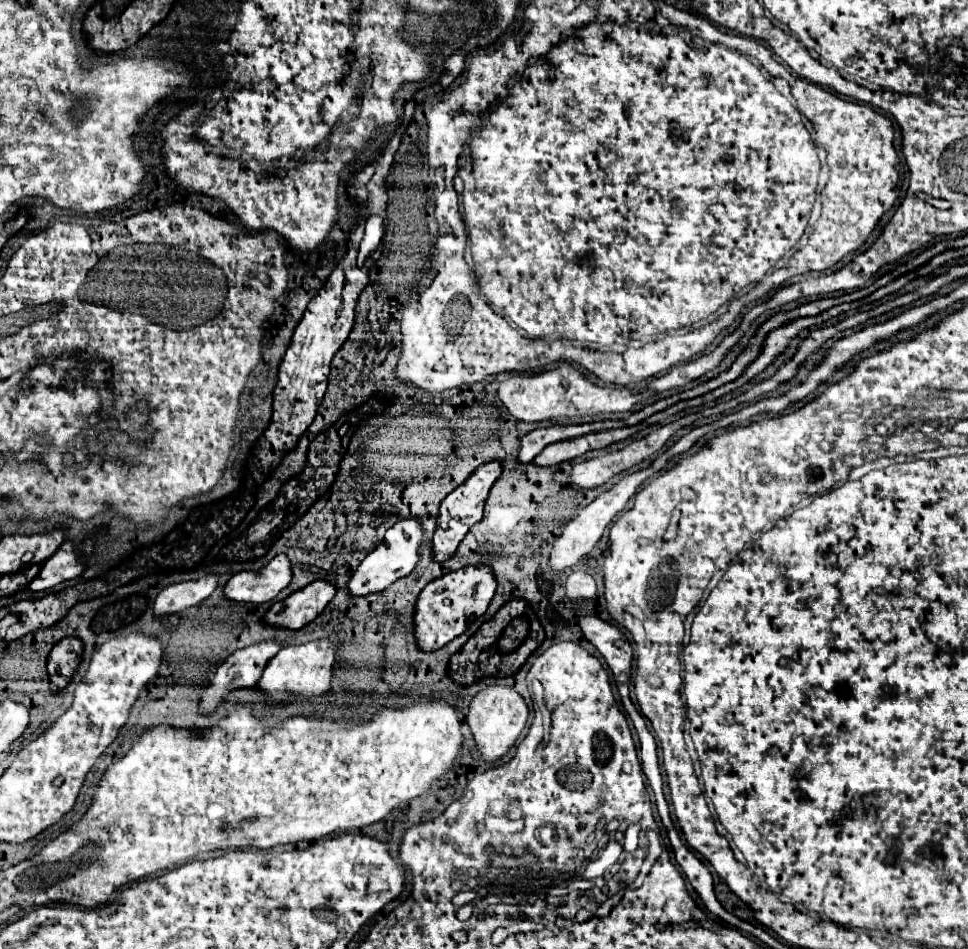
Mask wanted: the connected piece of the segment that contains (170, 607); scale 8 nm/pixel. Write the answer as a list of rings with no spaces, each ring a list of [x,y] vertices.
[[[206,576],[196,582],[182,582],[182,584],[172,584],[166,586],[156,602],[154,602],[154,618],[164,618],[176,612],[182,612],[190,606],[202,604],[218,586],[216,576]]]

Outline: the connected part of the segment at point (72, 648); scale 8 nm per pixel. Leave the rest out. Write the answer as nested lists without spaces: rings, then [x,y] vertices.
[[[66,638],[54,646],[48,658],[52,694],[58,694],[68,686],[68,682],[76,674],[76,666],[80,664],[80,658],[82,658],[82,642],[78,638]]]

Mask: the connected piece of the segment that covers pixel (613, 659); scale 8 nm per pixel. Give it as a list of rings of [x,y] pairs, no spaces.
[[[596,614],[580,618],[584,638],[596,646],[614,676],[630,676],[632,670],[632,648],[626,636],[612,624],[600,620]]]

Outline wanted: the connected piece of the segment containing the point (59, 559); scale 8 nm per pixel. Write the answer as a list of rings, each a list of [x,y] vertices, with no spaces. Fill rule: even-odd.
[[[64,542],[44,564],[42,572],[28,584],[30,592],[42,592],[48,588],[58,586],[64,580],[72,580],[80,576],[84,570],[84,564],[78,560],[78,554],[74,550],[72,542]]]

